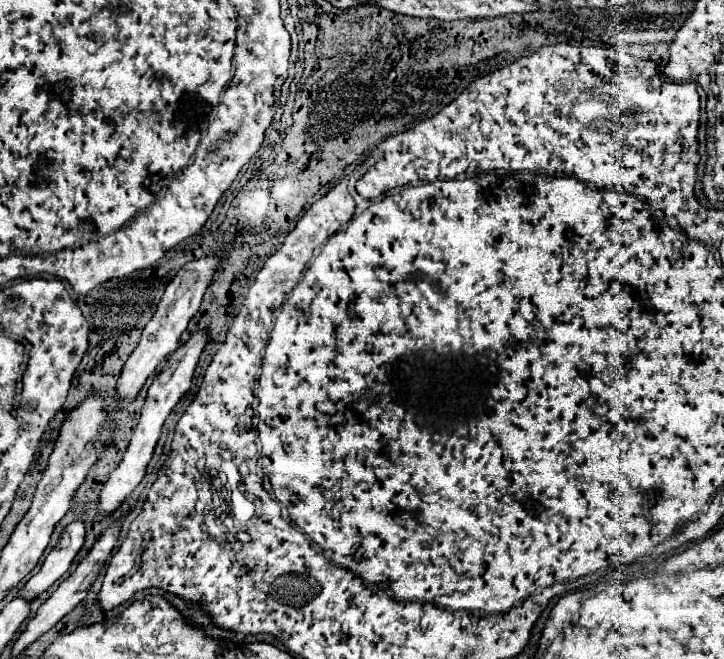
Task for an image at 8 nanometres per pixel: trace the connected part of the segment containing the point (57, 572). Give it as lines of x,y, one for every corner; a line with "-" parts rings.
75,521
69,527
65,527
63,535
47,555
39,573
25,583
25,587
19,591
19,597
31,601
37,599
43,591
47,591
59,577
63,577
69,571
71,561
79,553
83,541
85,541
85,527
81,521

